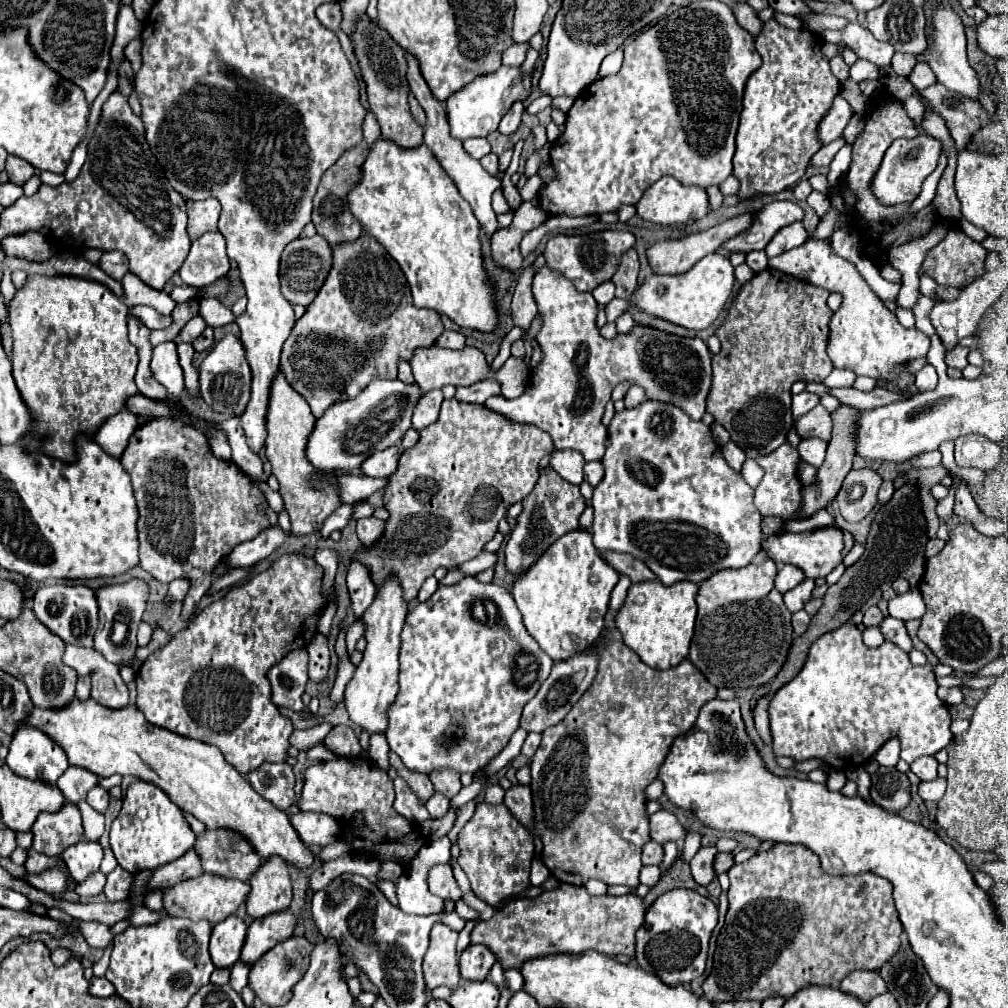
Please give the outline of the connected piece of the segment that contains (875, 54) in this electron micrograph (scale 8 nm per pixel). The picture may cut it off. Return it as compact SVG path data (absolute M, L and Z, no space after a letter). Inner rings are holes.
M850 22L842 30L824 30L822 38L824 42L832 42L832 44L846 44L850 50L856 52L858 58L870 60L876 66L890 66L890 60L894 56L892 44L878 42L866 28L854 22Z

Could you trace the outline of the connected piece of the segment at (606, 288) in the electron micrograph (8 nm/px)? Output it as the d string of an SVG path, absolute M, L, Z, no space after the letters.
M608 280L606 284L600 284L600 286L592 292L592 296L596 298L596 302L598 302L598 304L606 306L606 304L614 298L614 283Z

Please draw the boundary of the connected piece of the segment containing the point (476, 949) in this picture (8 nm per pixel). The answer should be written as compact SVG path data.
M470 944L462 954L460 954L460 974L466 980L476 980L482 982L490 974L490 968L494 966L496 958L494 954L480 944Z

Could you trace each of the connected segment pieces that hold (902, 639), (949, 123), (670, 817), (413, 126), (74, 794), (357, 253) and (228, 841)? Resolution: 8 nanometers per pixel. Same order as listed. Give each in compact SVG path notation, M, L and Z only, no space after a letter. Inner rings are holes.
M886 616L878 628L884 634L884 640L890 640L898 648L902 648L904 652L910 652L912 650L912 640L906 634L906 628L904 628L904 622L902 620L896 620L892 616Z
M936 82L932 84L932 88L924 88L920 96L926 102L928 110L942 116L958 150L966 148L972 134L988 124L986 112L982 112L982 108L974 100L958 96L958 92L950 92L944 84Z
M660 810L650 816L650 838L652 840L658 840L660 844L664 844L666 840L674 840L674 842L684 840L684 836L686 832L672 812Z
M364 16L356 24L356 32L352 36L354 42L354 52L360 62L362 78L366 82L368 90L368 102L370 110L376 114L378 124L382 128L382 136L386 140L394 140L400 148L416 148L422 144L422 134L424 128L416 124L416 120L410 114L408 108L408 80L406 80L406 58L404 58L404 48L400 48L376 22L372 22L368 16Z
M70 766L56 782L56 786L62 790L68 802L80 802L86 798L88 790L92 790L98 784L98 776L94 776L86 768Z
M362 232L358 240L332 246L332 268L326 276L326 284L318 290L314 302L306 308L304 316L296 320L288 340L282 346L280 370L286 380L298 390L314 410L326 410L334 400L354 398L366 384L378 378L394 380L398 372L398 362L410 362L414 350L430 348L436 344L438 336L444 332L440 314L426 308L416 308L412 304L412 294L404 272L398 262L394 262L382 244L378 244L368 232Z
M204 830L194 844L202 860L202 870L224 878L248 880L262 864L252 844L234 830Z

